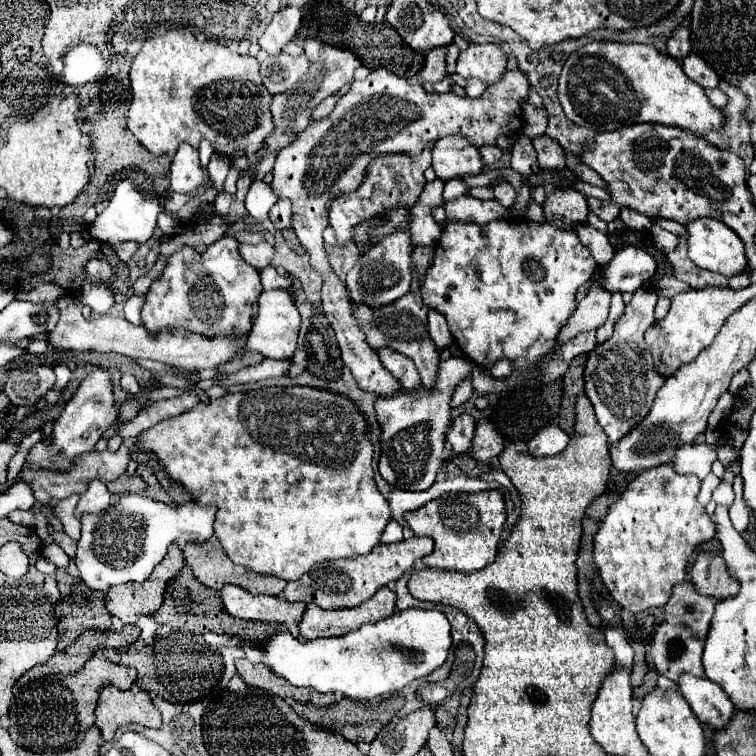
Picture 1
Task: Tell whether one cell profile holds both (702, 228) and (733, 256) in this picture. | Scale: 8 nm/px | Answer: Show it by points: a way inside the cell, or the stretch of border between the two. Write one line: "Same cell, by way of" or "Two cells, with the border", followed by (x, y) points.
Same cell, by way of (705, 247)

